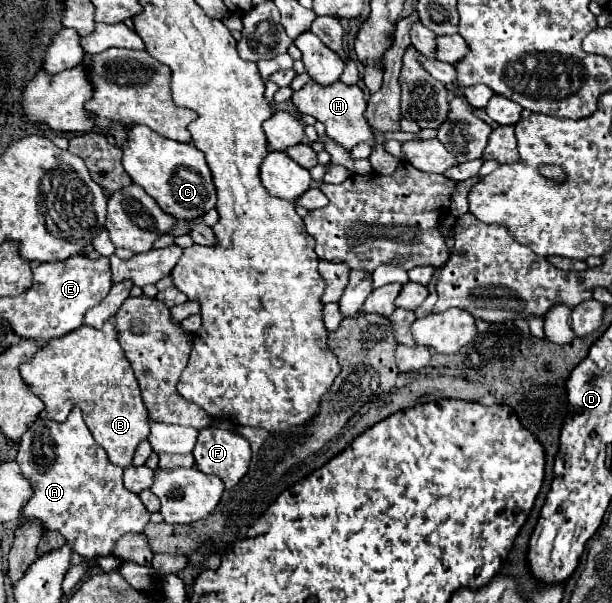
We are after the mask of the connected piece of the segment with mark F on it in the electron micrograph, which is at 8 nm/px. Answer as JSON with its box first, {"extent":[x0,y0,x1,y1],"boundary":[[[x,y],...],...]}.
{"extent":[193,428,251,490],"boundary":[[[205,428],[197,436],[193,456],[203,474],[219,476],[225,490],[231,490],[249,470],[251,446],[245,438],[229,430]]]}

